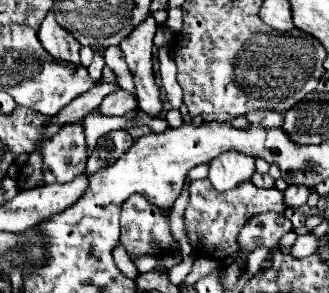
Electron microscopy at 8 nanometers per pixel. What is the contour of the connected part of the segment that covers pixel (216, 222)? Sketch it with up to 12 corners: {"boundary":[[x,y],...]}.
{"boundary":[[191,182],[183,221],[195,254],[223,260],[239,230],[283,214],[277,188],[243,182],[217,192]]}

